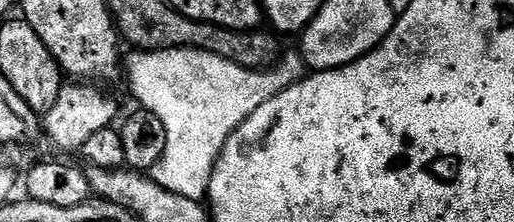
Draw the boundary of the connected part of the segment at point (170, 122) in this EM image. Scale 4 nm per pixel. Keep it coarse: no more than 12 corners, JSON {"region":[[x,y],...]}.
{"region":[[209,51],[131,52],[125,82],[165,124],[161,188],[203,202],[229,136],[307,77]]}

